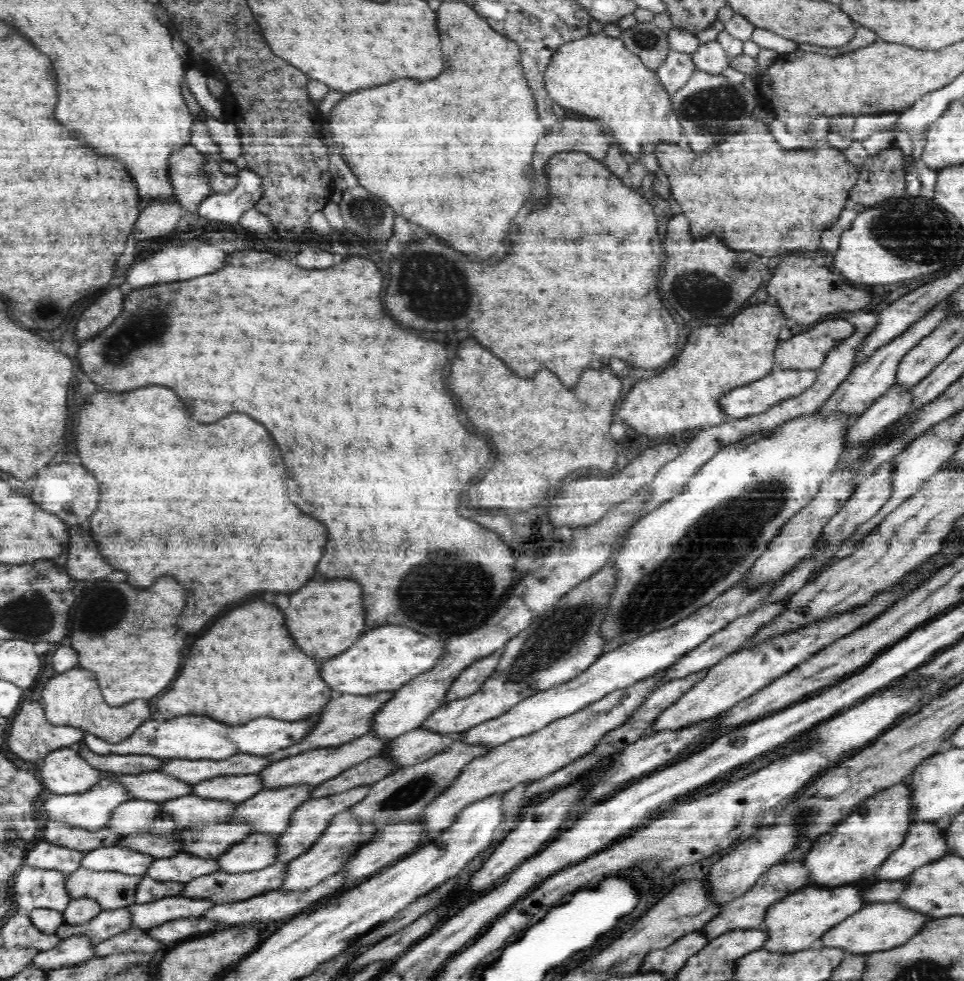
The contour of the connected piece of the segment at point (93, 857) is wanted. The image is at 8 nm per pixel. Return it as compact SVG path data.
M124 845L100 847L85 852L80 866L94 871L122 872L130 876L144 875L153 860L149 853Z

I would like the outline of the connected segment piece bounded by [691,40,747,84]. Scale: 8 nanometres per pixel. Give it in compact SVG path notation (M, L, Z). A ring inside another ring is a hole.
M715 40L701 44L691 56L697 70L703 70L713 75L722 73L734 84L742 84L747 77L744 73L728 65L729 60L726 51Z

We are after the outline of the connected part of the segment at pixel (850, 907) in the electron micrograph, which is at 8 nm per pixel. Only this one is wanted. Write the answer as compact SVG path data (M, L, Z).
M874 876L872 882L862 885L850 885L840 888L810 888L804 887L794 893L788 893L786 897L780 897L769 905L763 914L763 932L767 938L763 942L762 949L772 952L791 953L812 949L822 938L823 933L839 921L846 920L854 912L858 912L864 904L864 892L866 888L876 884L878 878Z

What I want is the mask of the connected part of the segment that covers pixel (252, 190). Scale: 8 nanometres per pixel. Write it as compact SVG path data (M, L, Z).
M249 168L238 169L239 183L228 192L212 193L198 206L198 214L208 220L236 224L244 212L254 210L261 198L262 179Z

